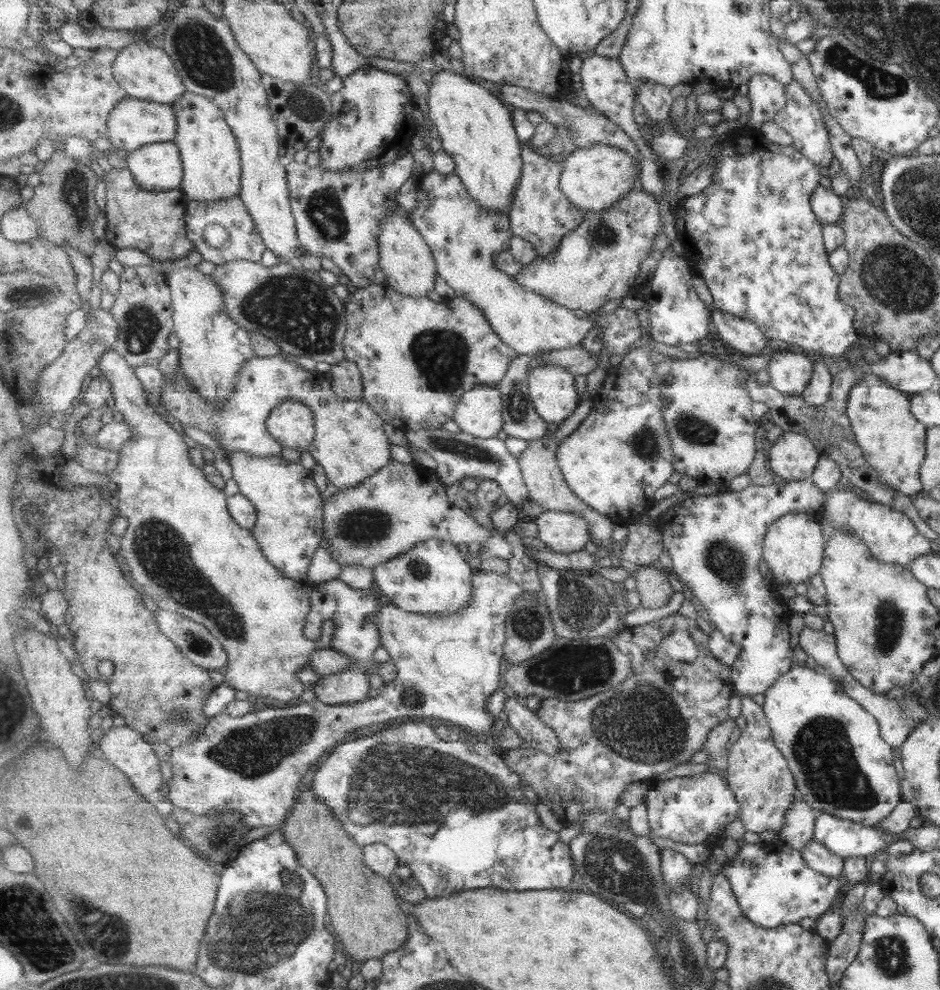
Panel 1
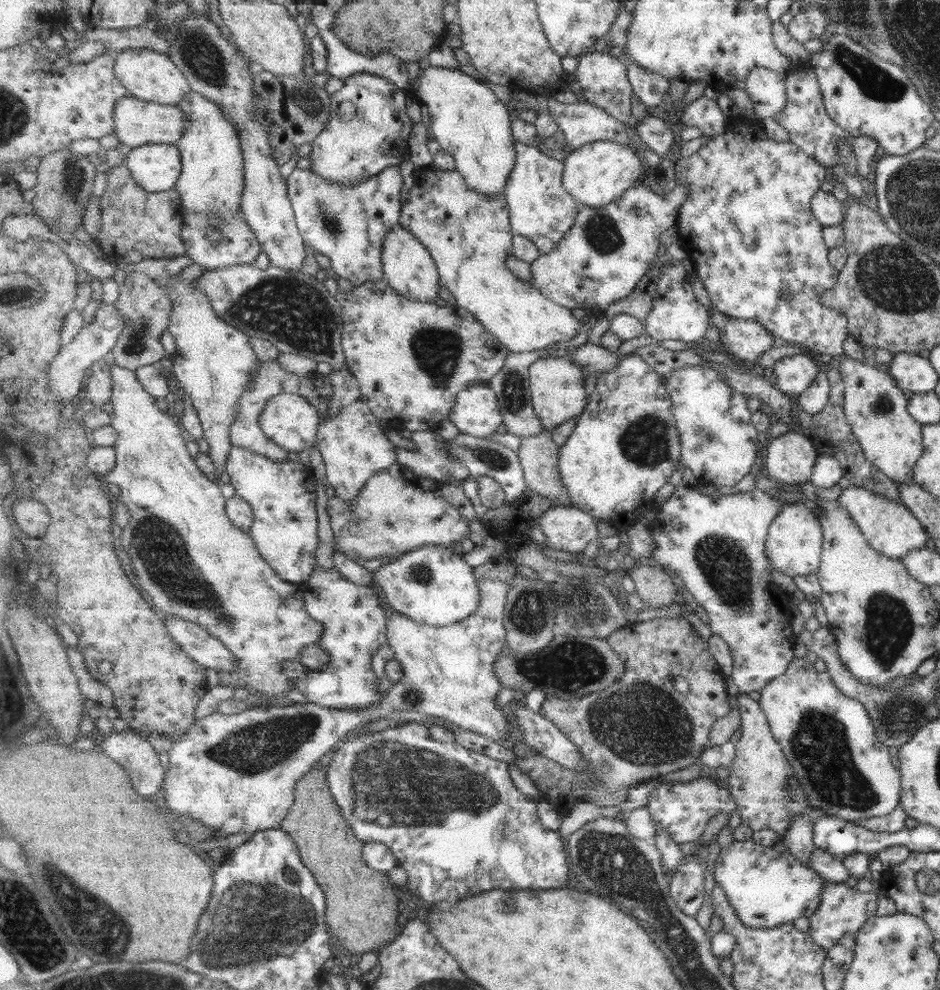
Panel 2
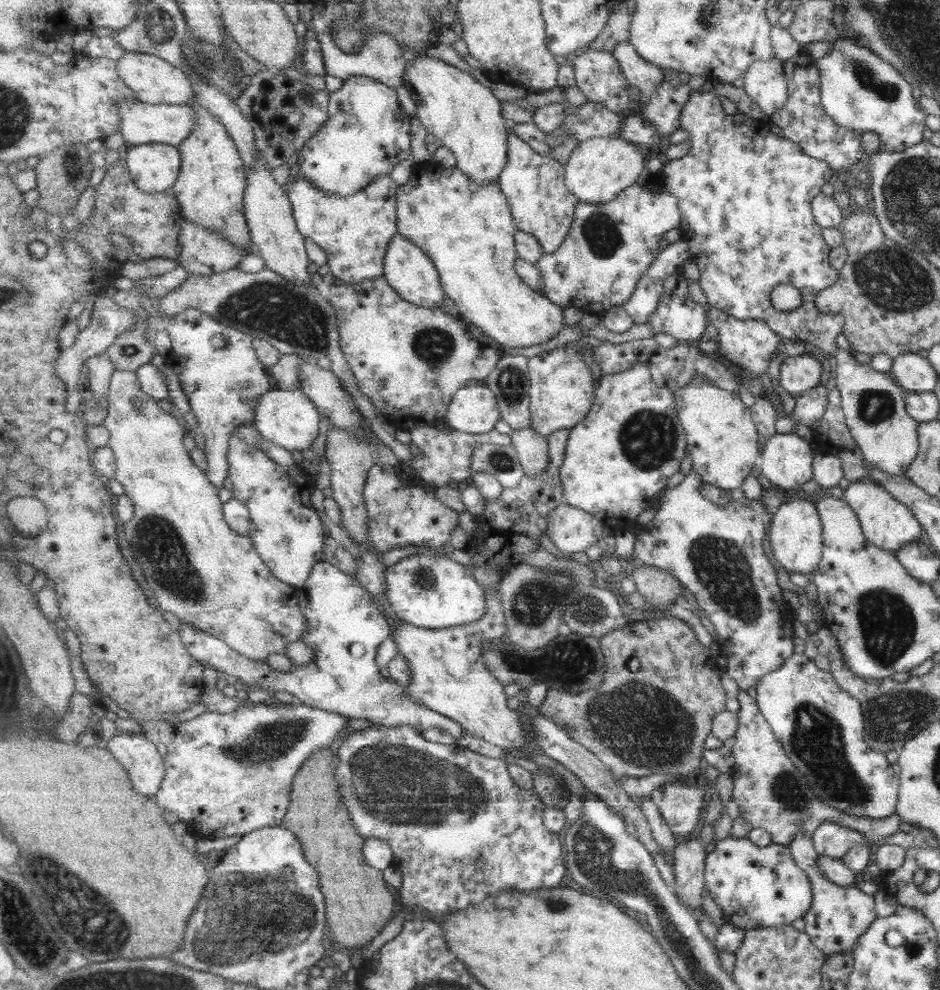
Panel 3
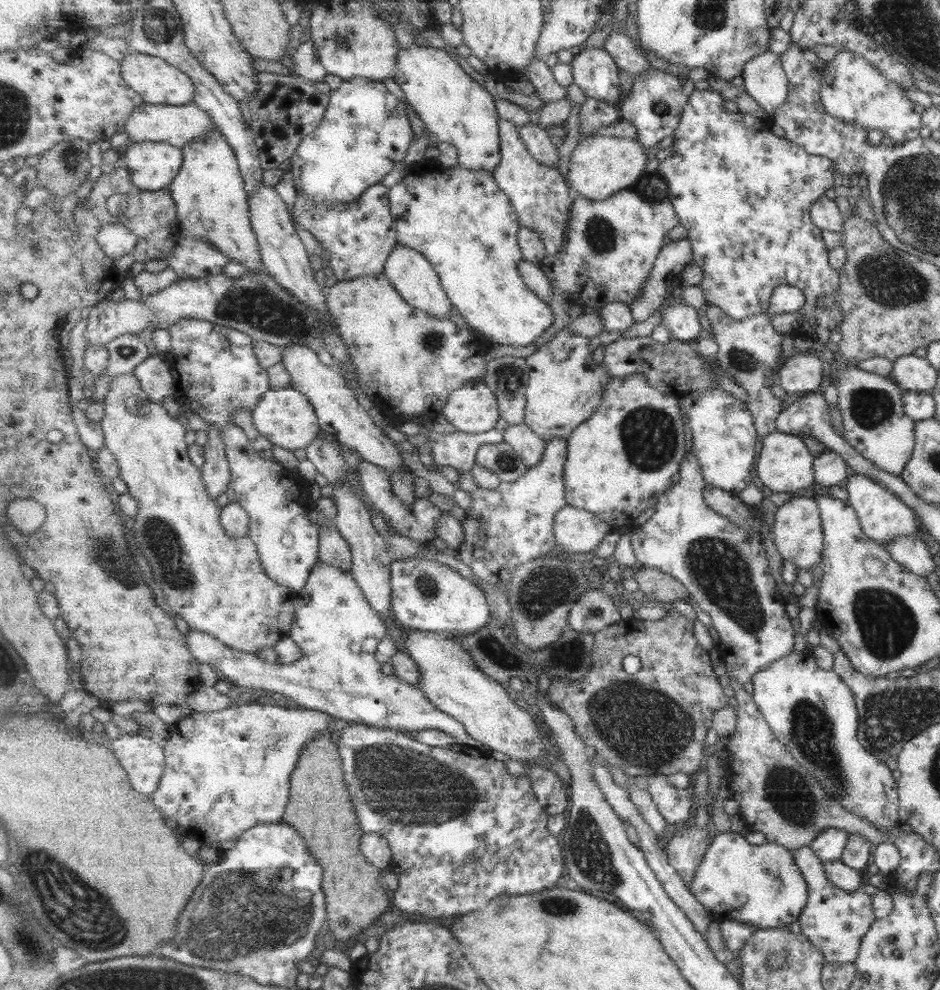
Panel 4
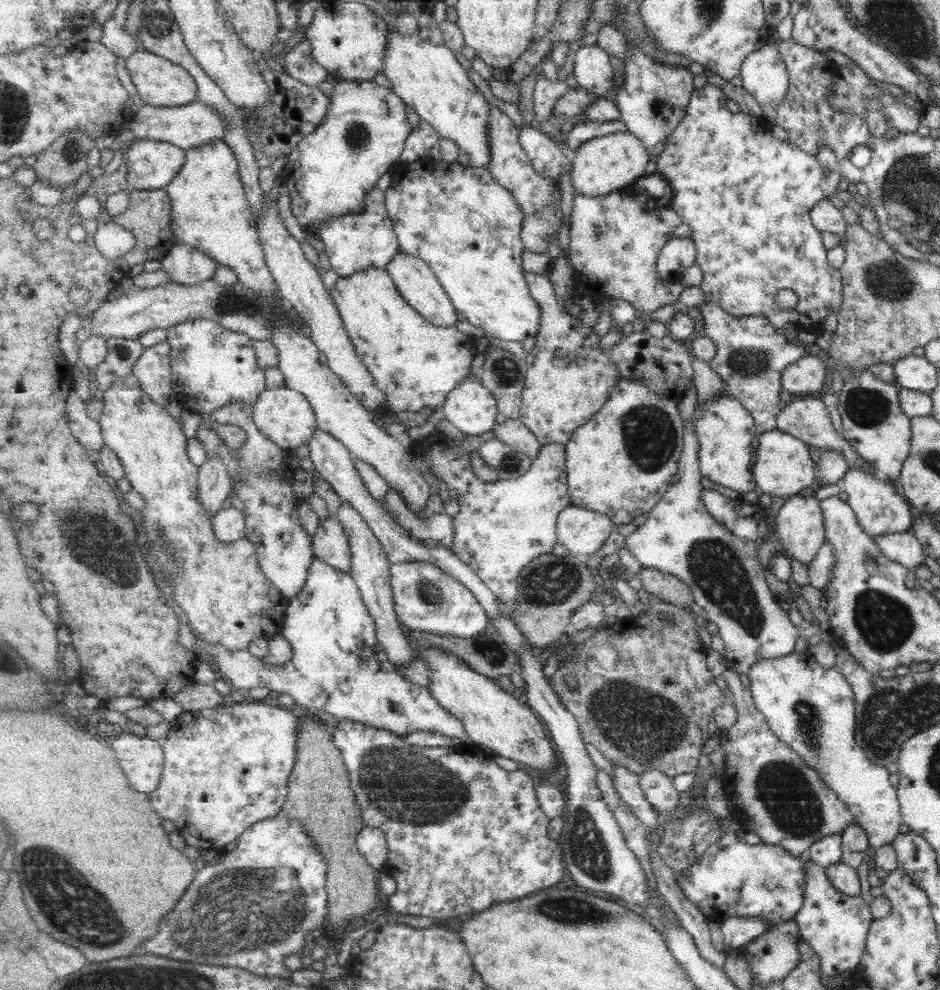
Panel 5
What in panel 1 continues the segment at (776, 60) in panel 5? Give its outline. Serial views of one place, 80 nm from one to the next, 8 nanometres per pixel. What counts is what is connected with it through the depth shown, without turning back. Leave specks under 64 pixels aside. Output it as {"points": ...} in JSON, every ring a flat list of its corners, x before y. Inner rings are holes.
{"points":[[770,74,753,75,747,85,747,95,752,102,748,126,757,130,763,126,763,122,774,121,777,113,783,110,787,97,784,85]]}

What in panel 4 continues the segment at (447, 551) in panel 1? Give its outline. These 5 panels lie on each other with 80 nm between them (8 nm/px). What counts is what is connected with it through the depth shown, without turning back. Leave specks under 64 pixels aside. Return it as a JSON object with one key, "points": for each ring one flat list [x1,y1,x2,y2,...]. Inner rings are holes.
{"points":[[421,556,396,559,391,570,392,613,404,627,437,634,473,635,487,626,491,609,486,592,458,570]]}

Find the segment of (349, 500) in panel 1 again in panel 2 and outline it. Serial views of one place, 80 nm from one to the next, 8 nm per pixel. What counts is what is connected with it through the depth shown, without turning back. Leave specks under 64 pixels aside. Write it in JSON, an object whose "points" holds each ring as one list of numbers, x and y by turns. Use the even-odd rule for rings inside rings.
{"points":[[399,462,372,476,354,502,346,502,336,495,328,500,330,523,336,538,336,550,353,560,357,558,375,560,386,556,399,556,429,544,449,547,454,542,469,538,469,522,459,508,449,504,440,492,443,483,419,476]]}

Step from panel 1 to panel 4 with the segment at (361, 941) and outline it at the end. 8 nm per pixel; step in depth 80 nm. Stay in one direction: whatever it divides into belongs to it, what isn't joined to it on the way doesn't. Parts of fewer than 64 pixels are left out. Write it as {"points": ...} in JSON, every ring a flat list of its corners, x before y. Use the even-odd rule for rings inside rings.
{"points":[[335,735,321,736,303,747,291,785,292,794,283,822,301,833,324,868,328,926,338,944,344,945,365,928,377,924,378,918,392,908,392,901,389,901,390,893,382,882,383,870,370,863,361,850,365,832,352,803,344,775,344,760]]}

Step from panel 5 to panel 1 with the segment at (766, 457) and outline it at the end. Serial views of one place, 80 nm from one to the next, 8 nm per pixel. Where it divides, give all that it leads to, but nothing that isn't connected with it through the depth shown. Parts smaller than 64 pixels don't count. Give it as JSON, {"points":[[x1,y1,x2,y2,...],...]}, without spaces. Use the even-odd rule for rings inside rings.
{"points":[[782,431,769,451,771,471,785,481,809,478,819,458,811,443,803,433]]}

